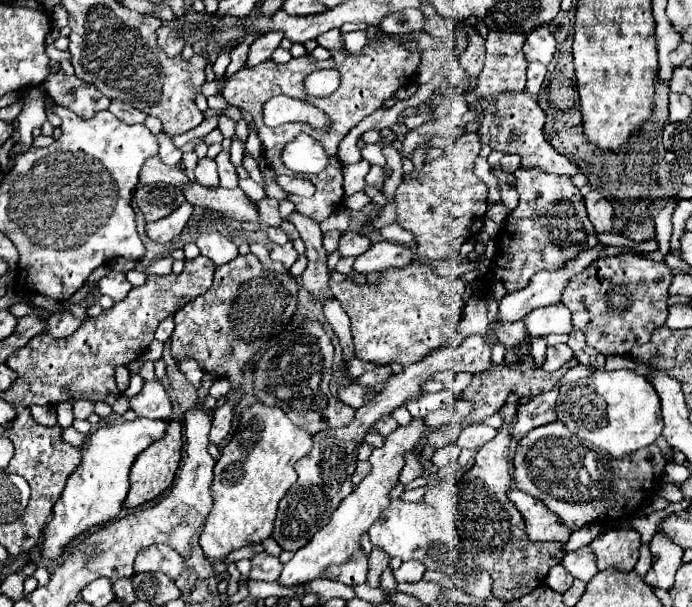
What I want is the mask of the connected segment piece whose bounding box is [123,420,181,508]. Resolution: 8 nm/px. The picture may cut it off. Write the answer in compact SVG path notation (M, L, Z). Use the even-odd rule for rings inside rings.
M173 420L173 422L169 422L165 436L161 440L157 440L155 444L151 444L149 448L145 448L137 456L137 460L131 468L131 476L129 476L131 490L123 502L125 508L137 508L137 506L157 498L163 490L167 490L175 478L175 470L179 466L179 460L181 460L181 424L177 420Z

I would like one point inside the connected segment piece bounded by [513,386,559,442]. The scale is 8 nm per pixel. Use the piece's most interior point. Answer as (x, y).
(540, 410)

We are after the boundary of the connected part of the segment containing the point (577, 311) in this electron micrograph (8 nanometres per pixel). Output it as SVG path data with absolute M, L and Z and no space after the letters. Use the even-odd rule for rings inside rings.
M619 254L619 256L601 258L593 262L589 268L585 268L585 272L573 276L573 280L563 292L561 302L571 310L573 326L587 336L589 346L593 346L605 356L625 354L633 346L649 342L653 330L657 326L663 326L667 318L667 298L669 298L671 280L673 280L673 270L665 262L655 262L635 254Z

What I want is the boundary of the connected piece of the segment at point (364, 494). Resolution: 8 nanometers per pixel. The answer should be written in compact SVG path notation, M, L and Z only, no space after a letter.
M413 418L413 422L409 426L399 426L395 432L391 432L385 438L385 444L381 448L373 450L373 454L369 456L371 472L339 504L339 508L331 516L331 522L327 526L323 526L307 542L307 546L297 550L295 556L283 566L283 572L279 576L279 582L283 586L301 586L301 584L305 584L309 580L321 578L327 572L329 566L345 564L347 560L351 560L351 556L361 548L359 546L361 536L369 530L373 520L377 520L377 516L381 514L381 508L385 508L385 504L389 504L389 490L395 486L395 482L399 478L399 472L403 468L403 454L407 450L413 450L419 444L419 440L423 438L423 434L425 434L423 420L421 418Z

